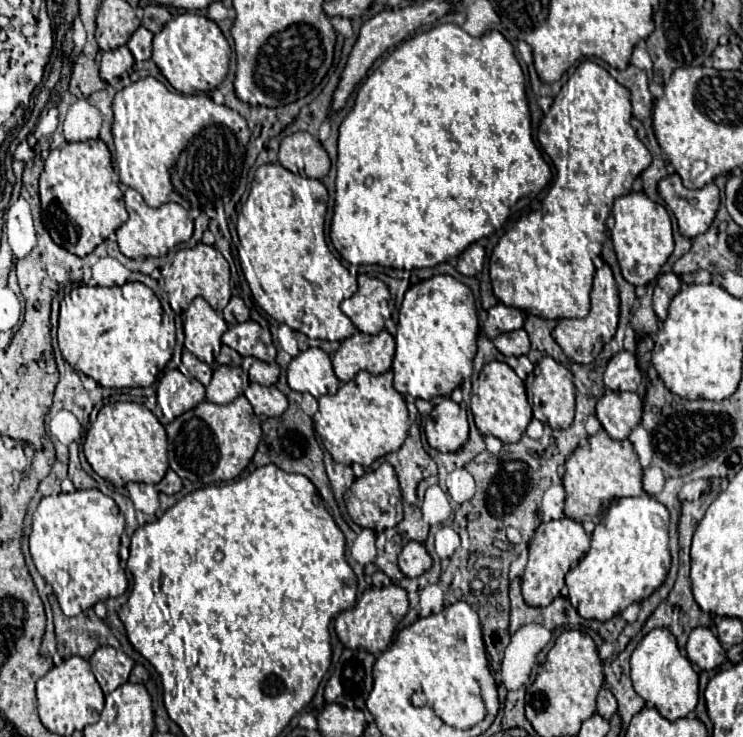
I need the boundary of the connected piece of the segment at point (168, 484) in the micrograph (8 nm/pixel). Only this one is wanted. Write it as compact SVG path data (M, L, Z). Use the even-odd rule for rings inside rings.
M168 470L166 475L158 484L156 484L156 490L158 492L164 492L164 494L176 494L182 489L182 479L178 478L178 474L174 470Z

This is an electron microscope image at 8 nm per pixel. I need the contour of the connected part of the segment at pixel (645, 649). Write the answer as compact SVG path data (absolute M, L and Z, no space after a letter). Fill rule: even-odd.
M654 628L652 632L648 632L648 634L642 638L642 642L634 648L632 658L630 658L630 664L632 664L634 690L636 690L646 702L654 704L656 710L658 710L666 720L684 718L684 716L688 716L688 714L696 708L696 704L698 704L698 674L694 672L690 660L680 654L678 644L676 644L676 638L670 634L670 630L666 630L666 628Z

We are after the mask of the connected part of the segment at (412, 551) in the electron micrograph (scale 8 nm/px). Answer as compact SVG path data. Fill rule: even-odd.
M408 542L398 556L398 568L406 578L418 578L430 566L432 566L432 558L428 556L424 544L420 542Z

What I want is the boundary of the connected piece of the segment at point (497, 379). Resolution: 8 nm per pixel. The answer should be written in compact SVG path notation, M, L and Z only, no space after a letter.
M490 362L482 368L482 372L472 385L470 410L474 414L476 428L482 436L496 436L504 444L514 444L526 432L528 422L532 420L532 408L526 398L524 382L516 376L516 372L504 362Z

